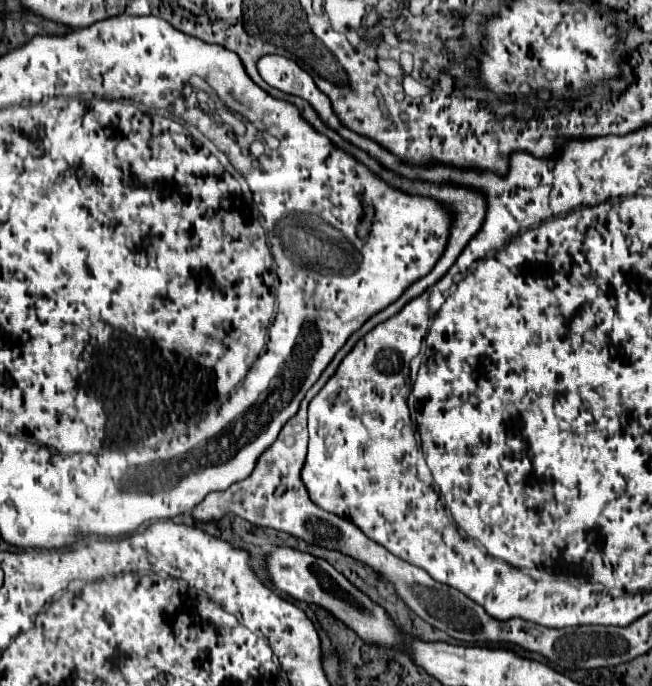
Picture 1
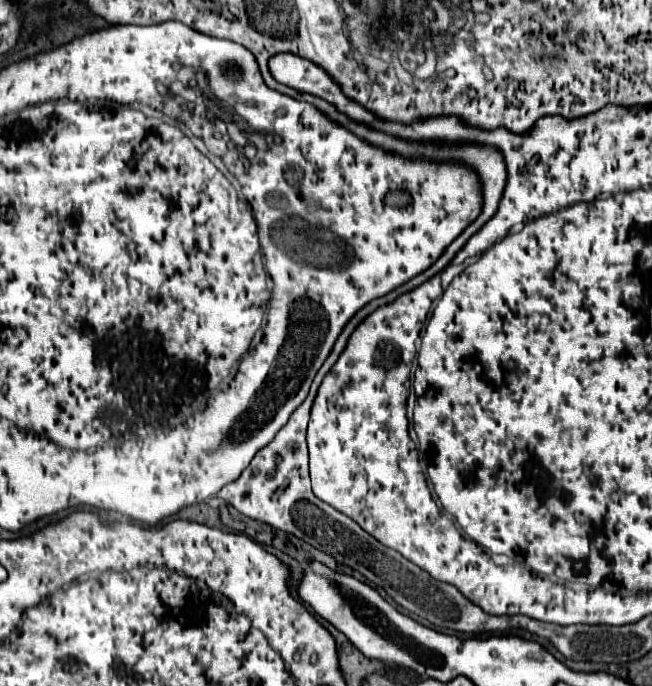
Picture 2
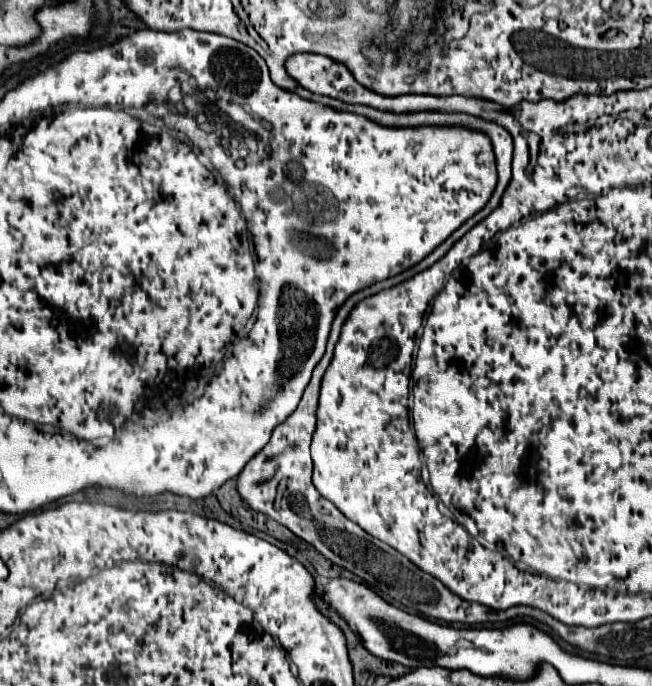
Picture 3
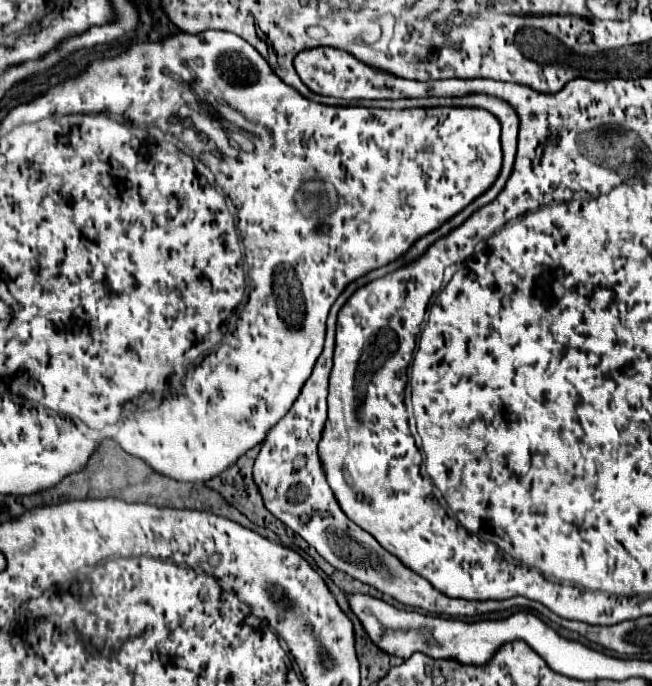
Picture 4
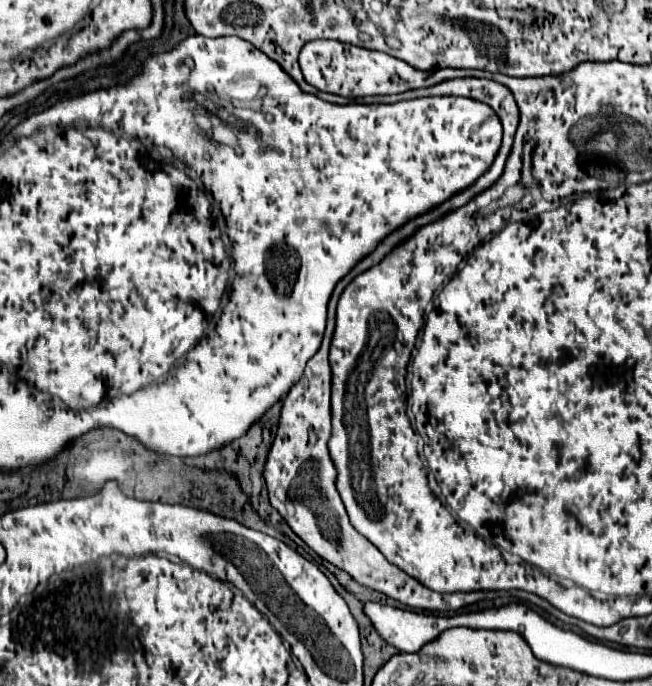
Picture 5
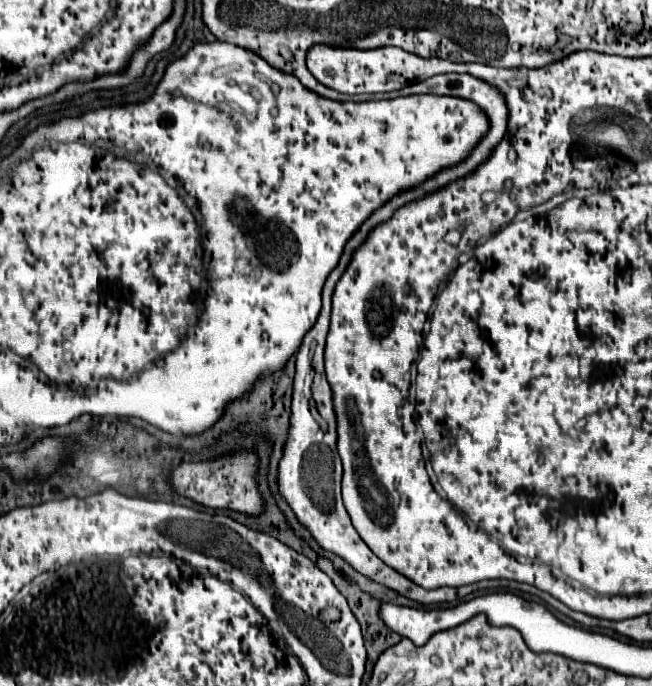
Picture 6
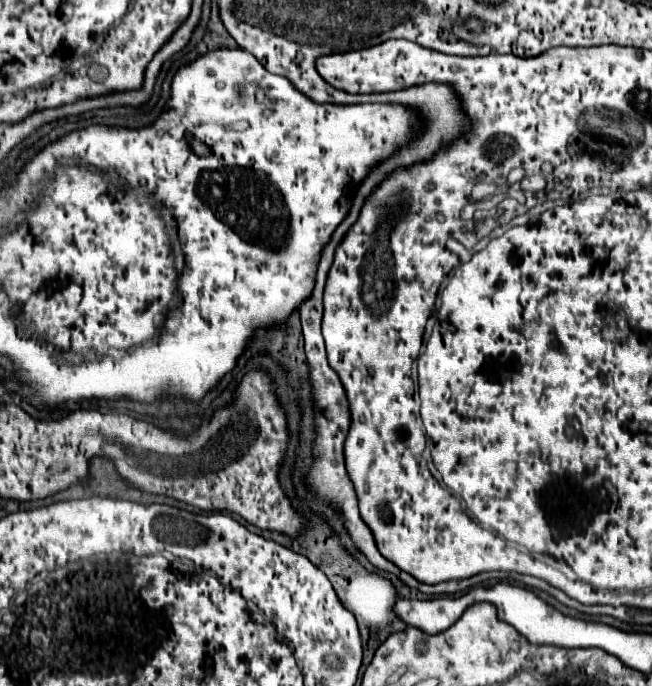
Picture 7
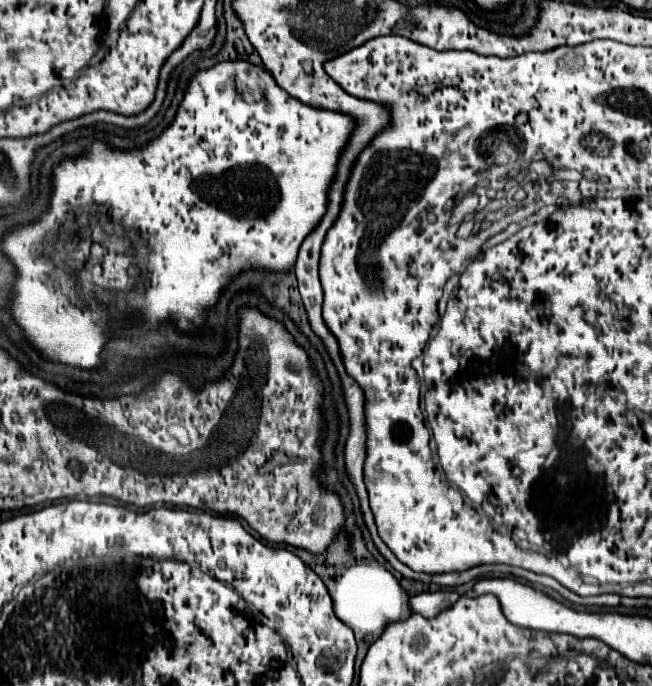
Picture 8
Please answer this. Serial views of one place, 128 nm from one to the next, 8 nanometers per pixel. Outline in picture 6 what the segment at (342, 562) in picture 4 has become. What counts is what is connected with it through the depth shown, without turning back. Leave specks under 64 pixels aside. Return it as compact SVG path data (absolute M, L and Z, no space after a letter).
M332 270L328 274L324 290L322 290L322 310L318 314L316 324L306 332L300 344L300 350L298 350L294 394L292 394L290 438L286 442L286 450L280 460L280 470L278 470L280 492L288 500L298 520L310 528L312 536L318 540L318 544L324 550L330 550L342 556L350 566L354 566L360 574L368 576L370 580L382 582L410 600L422 598L422 602L426 602L426 598L430 598L430 590L420 588L418 584L410 582L406 576L386 566L366 546L366 542L362 542L342 502L342 494L340 494L342 464L340 464L340 456L336 450L336 414L334 414L334 404L332 404L332 390L324 374L324 342L326 342L328 326L330 326L330 306L332 306L330 298L340 276L342 276L340 270Z

